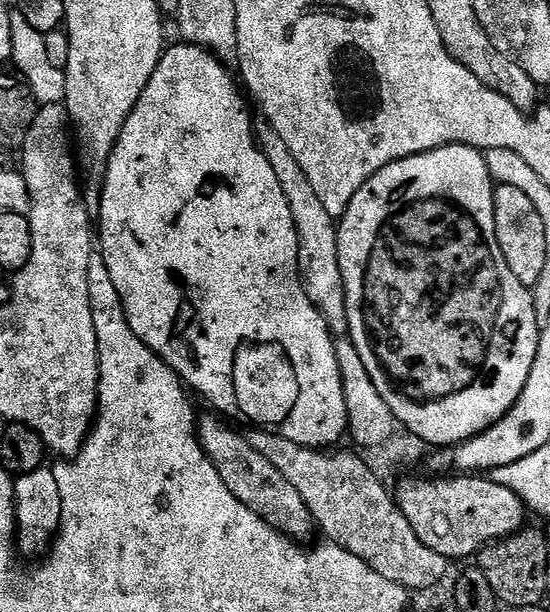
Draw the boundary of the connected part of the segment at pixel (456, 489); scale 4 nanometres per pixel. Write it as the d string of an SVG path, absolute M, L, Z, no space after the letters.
M449 474L446 480L405 480L395 488L395 503L411 522L411 530L419 534L419 542L423 546L431 546L435 554L443 554L446 560L456 562L464 556L476 557L481 549L494 540L504 540L506 536L513 535L514 532L520 532L526 523L527 509L524 502L515 495L507 486L499 486L485 474Z

